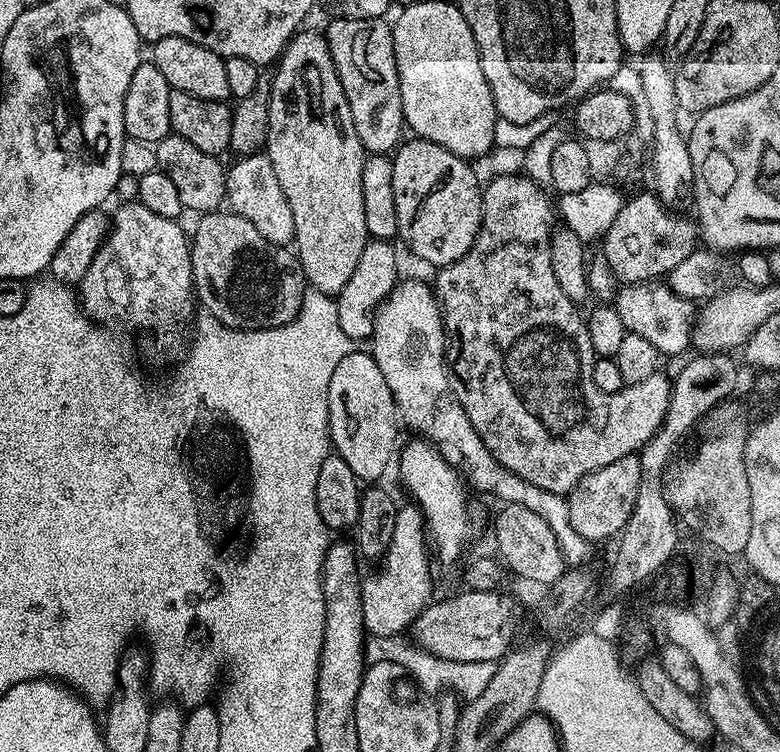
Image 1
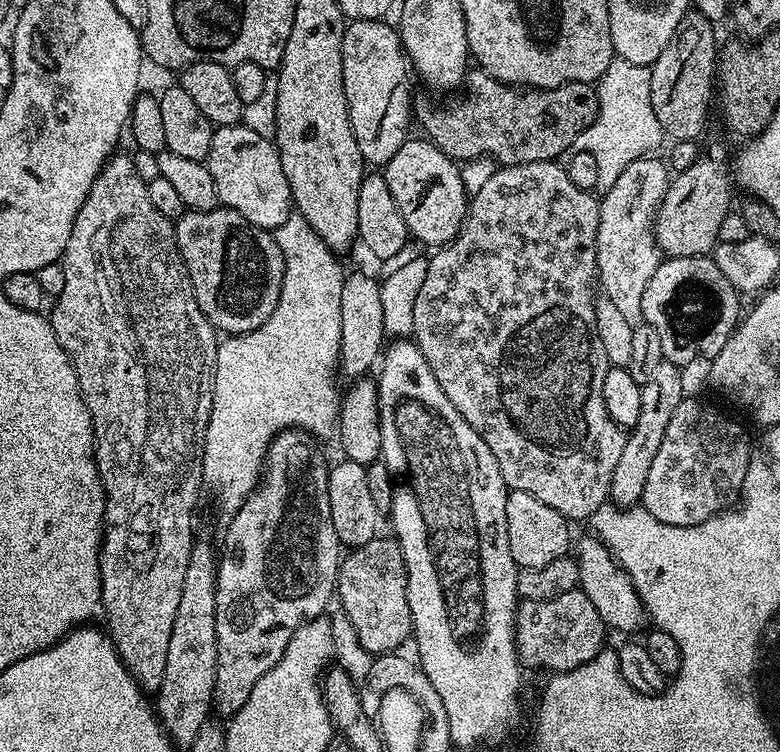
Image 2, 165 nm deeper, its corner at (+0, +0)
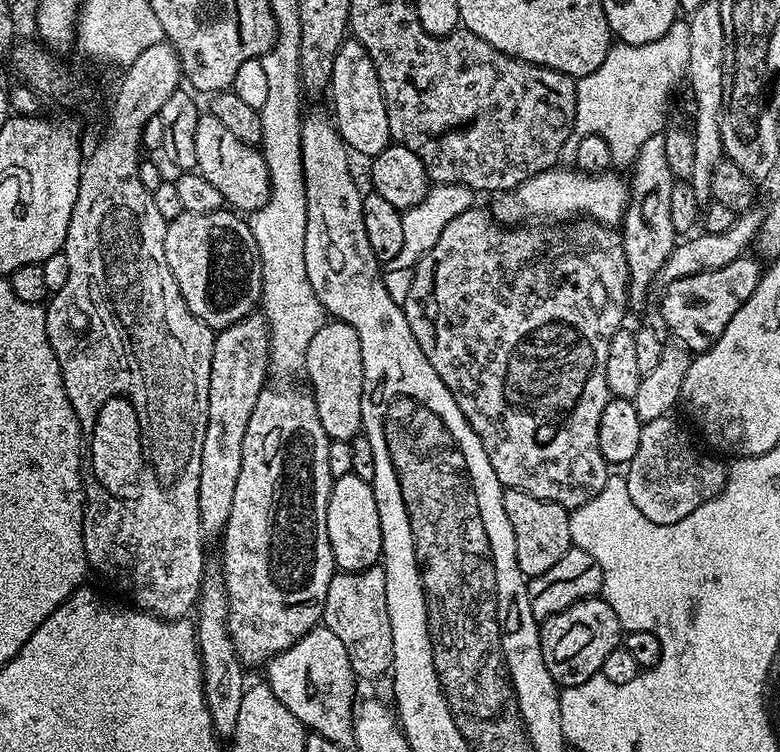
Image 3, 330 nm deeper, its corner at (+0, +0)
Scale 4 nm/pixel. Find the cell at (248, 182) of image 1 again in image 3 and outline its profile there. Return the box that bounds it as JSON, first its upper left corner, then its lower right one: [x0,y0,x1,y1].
[194,114,270,214]

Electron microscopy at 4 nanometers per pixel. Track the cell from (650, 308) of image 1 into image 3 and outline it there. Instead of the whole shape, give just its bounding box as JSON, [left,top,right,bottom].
[660,258,762,354]

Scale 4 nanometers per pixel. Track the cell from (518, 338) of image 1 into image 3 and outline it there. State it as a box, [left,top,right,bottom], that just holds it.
[402,206,629,510]

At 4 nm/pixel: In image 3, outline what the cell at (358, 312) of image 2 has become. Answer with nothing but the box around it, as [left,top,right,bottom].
[303,318,362,441]

